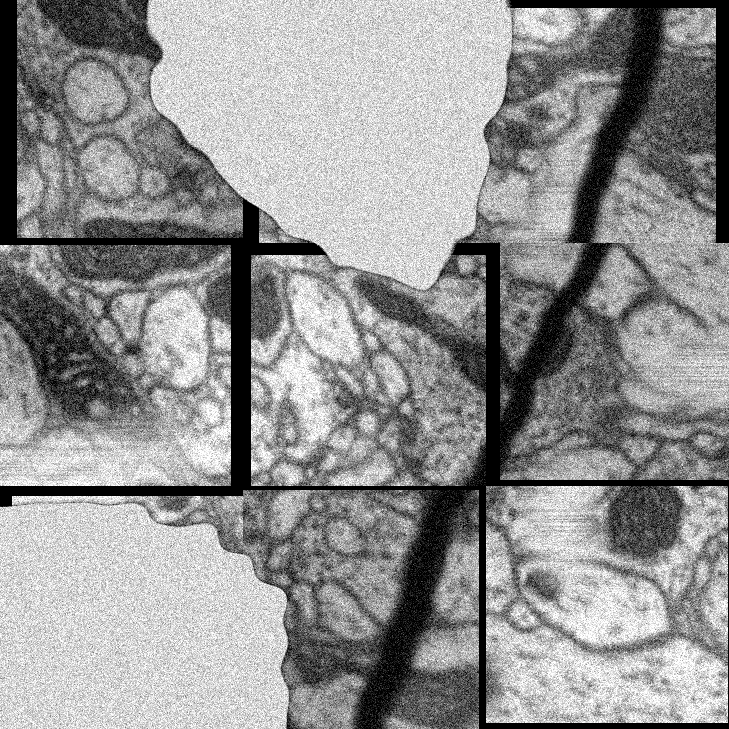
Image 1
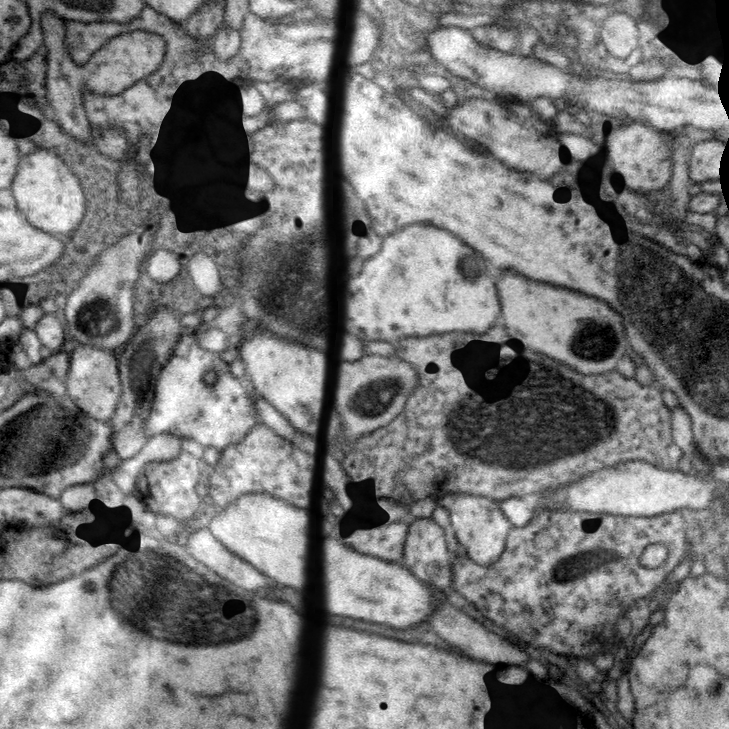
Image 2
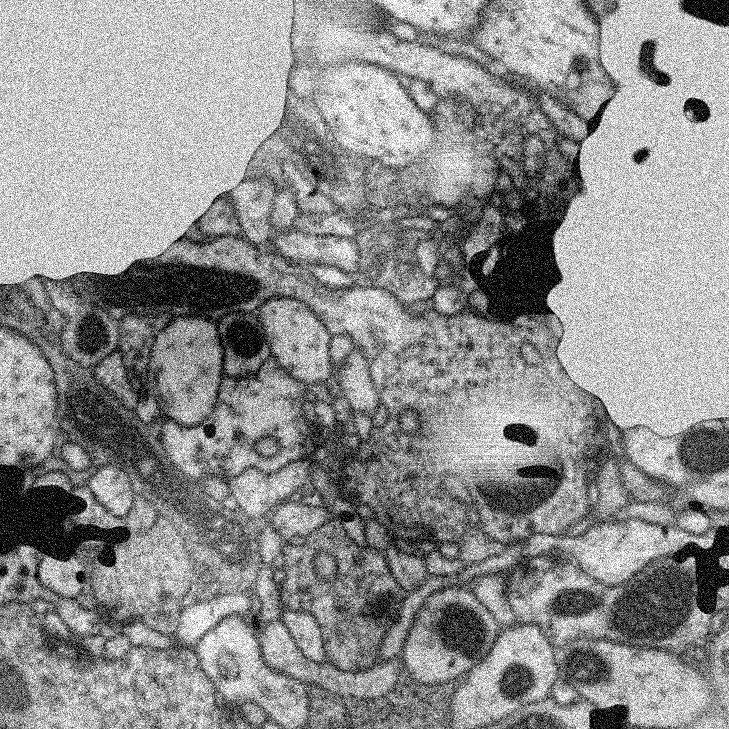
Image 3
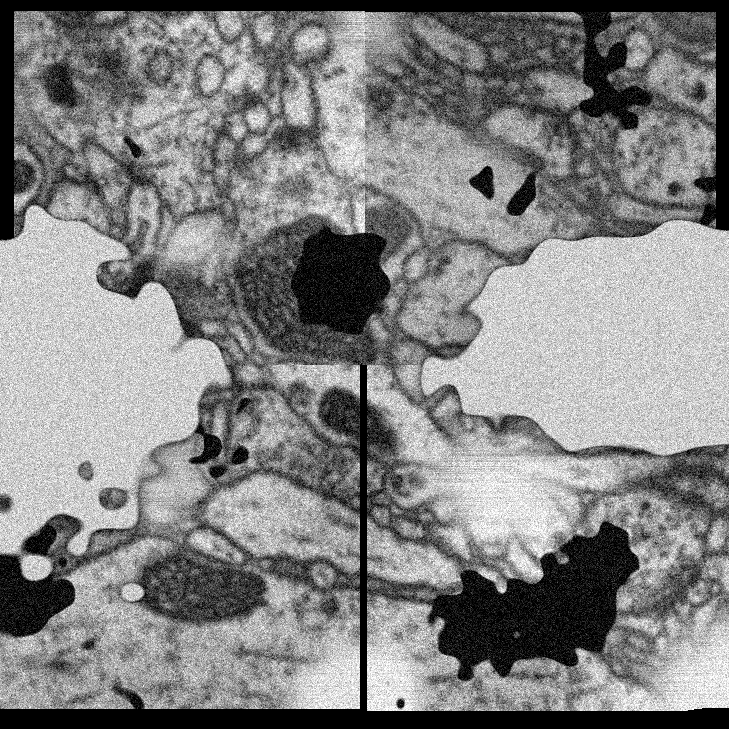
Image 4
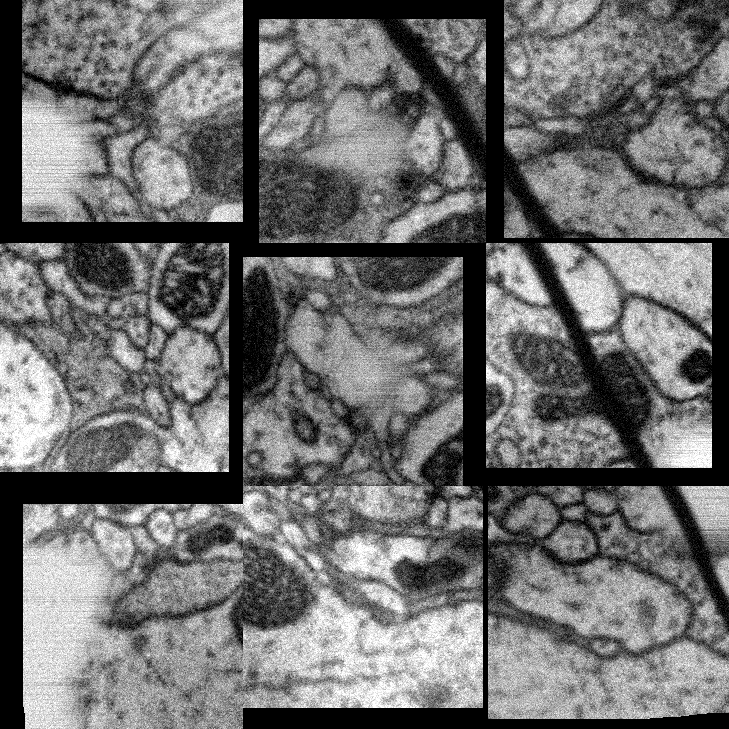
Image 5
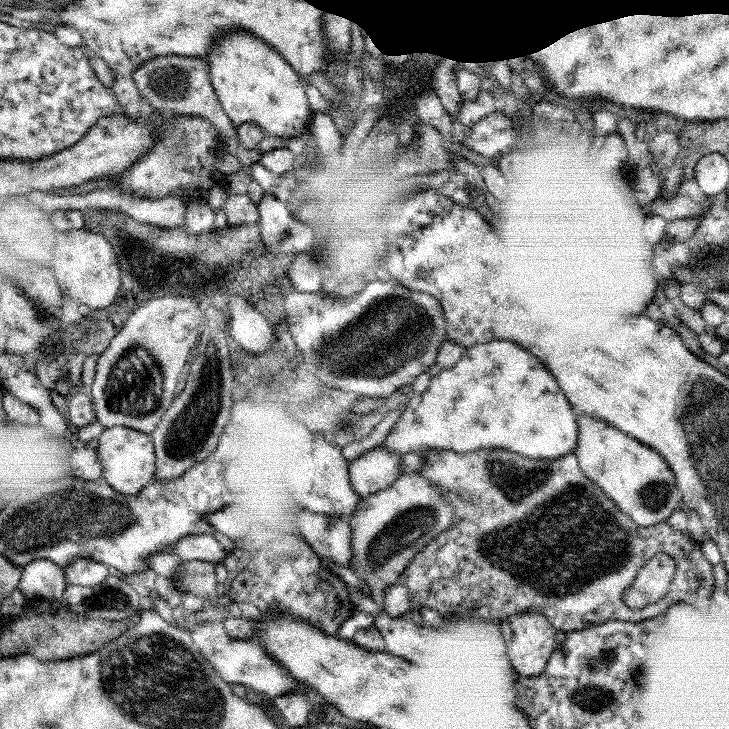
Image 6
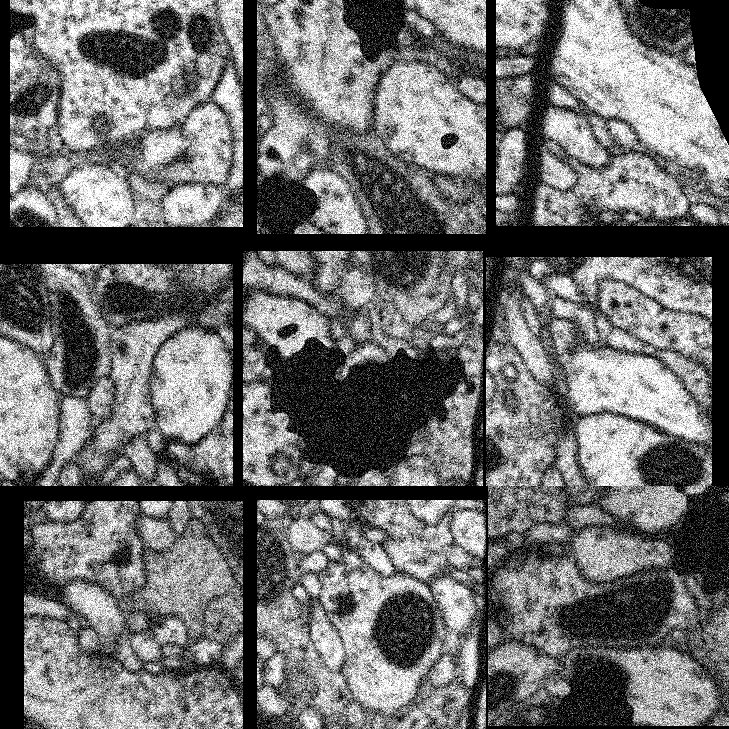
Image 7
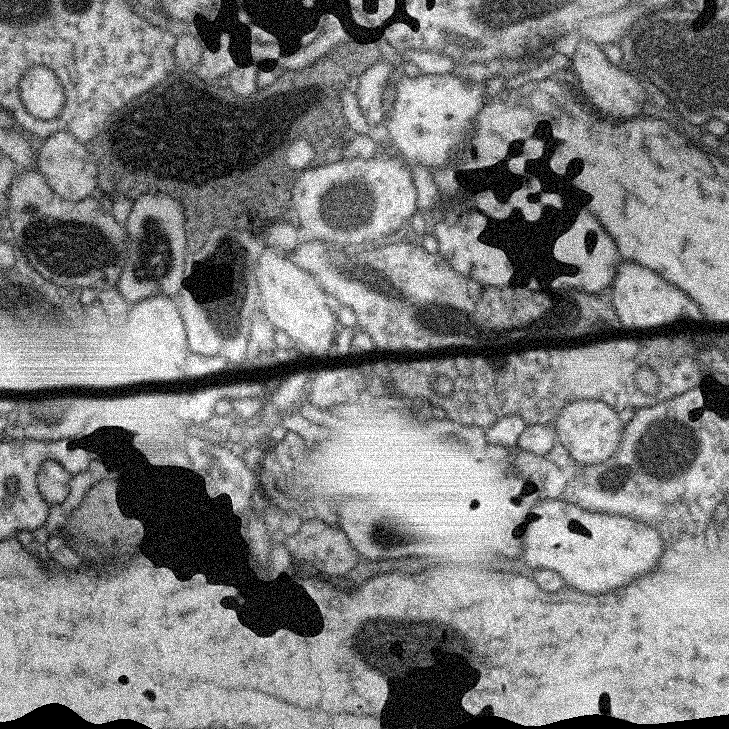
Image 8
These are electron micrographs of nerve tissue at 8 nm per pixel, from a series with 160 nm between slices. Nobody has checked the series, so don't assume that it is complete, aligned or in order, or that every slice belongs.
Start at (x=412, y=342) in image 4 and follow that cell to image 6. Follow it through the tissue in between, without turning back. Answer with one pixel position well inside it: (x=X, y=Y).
(x=379, y=468)

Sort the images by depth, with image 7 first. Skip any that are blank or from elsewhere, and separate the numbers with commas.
7, 3, 1, 8, 5, 6, 2, 4

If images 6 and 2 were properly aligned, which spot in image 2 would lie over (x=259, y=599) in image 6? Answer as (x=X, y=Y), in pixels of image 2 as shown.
(x=248, y=503)

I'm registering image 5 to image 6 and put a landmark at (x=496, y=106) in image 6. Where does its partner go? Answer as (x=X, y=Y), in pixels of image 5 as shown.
(x=528, y=0)

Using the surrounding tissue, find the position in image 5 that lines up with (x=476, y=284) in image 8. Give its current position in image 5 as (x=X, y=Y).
(x=531, y=300)

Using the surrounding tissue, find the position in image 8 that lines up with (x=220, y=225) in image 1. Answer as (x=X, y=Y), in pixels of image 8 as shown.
(x=175, y=220)

